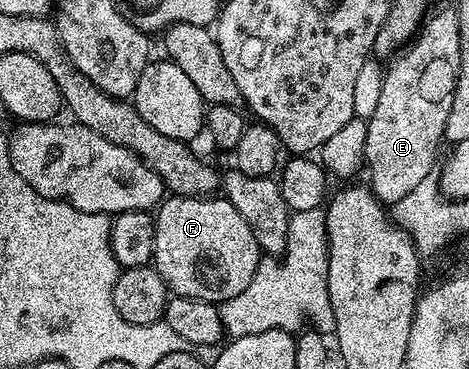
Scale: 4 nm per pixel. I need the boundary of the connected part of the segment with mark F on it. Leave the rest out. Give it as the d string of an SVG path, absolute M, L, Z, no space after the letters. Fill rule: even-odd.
M167 195L156 209L154 216L154 258L153 268L164 278L167 289L175 296L187 296L203 300L209 304L221 305L223 300L231 300L252 282L260 259L260 249L240 211L225 198L214 196Z

